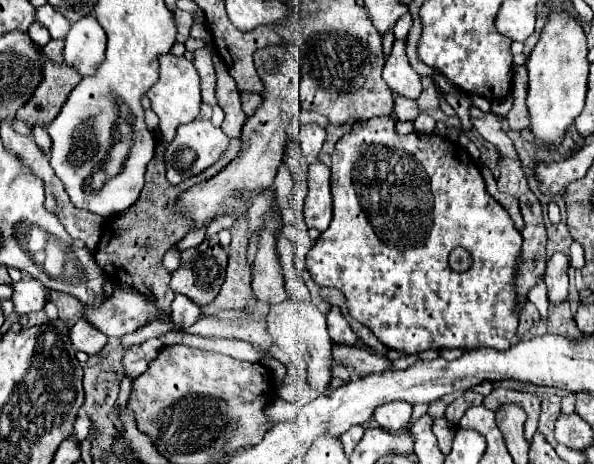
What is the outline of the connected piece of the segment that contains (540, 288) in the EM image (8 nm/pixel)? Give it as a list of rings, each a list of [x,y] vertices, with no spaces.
[[[543,276],[539,278],[539,284],[535,284],[535,286],[527,292],[527,300],[537,306],[541,318],[545,319],[547,317],[549,300],[547,300],[547,286],[545,286],[545,282],[543,282]]]

